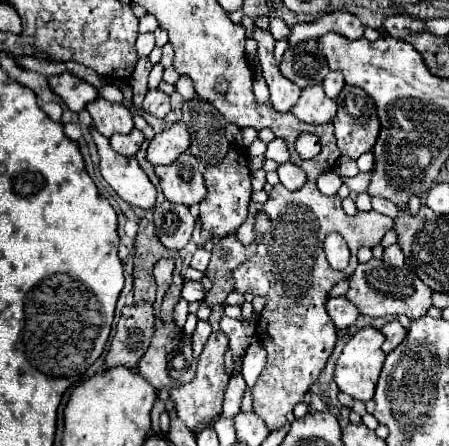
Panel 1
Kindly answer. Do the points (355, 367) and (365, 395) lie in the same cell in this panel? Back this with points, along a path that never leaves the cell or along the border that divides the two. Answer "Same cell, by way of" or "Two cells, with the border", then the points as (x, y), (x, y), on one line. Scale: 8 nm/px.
Same cell, by way of (355, 383)

